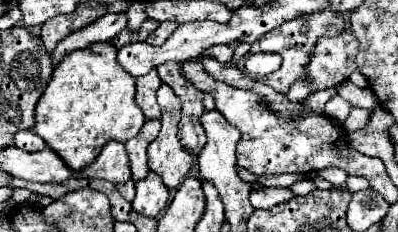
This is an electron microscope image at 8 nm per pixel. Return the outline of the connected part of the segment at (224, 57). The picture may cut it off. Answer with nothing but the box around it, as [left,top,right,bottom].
[203,46,233,62]

